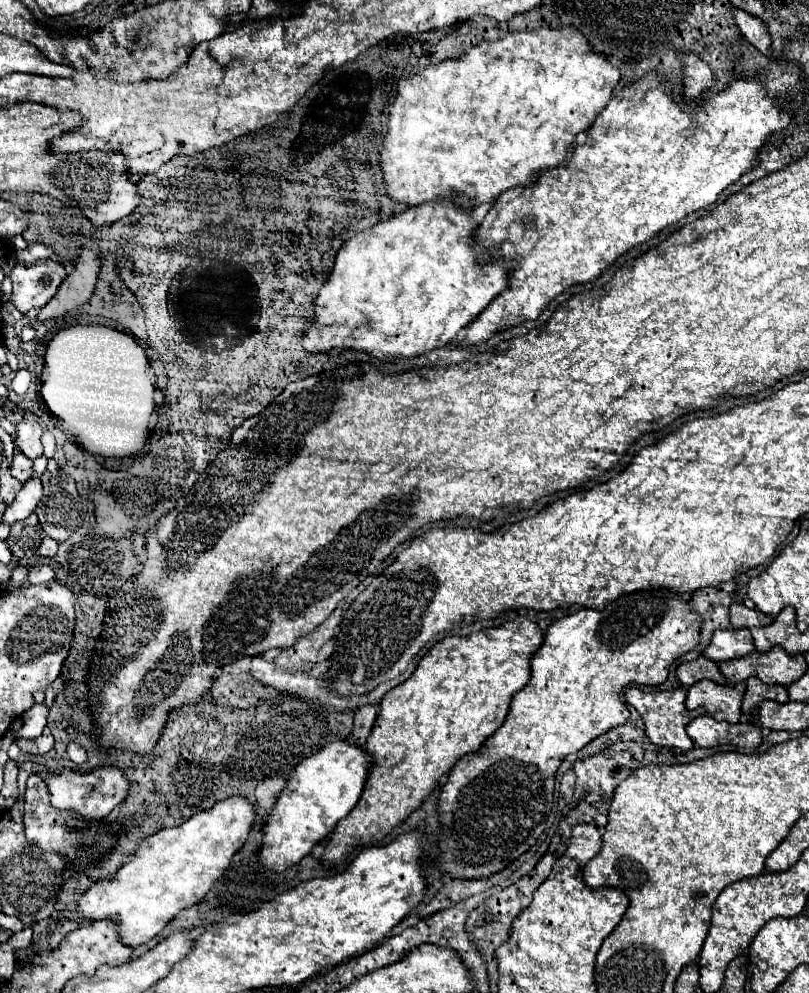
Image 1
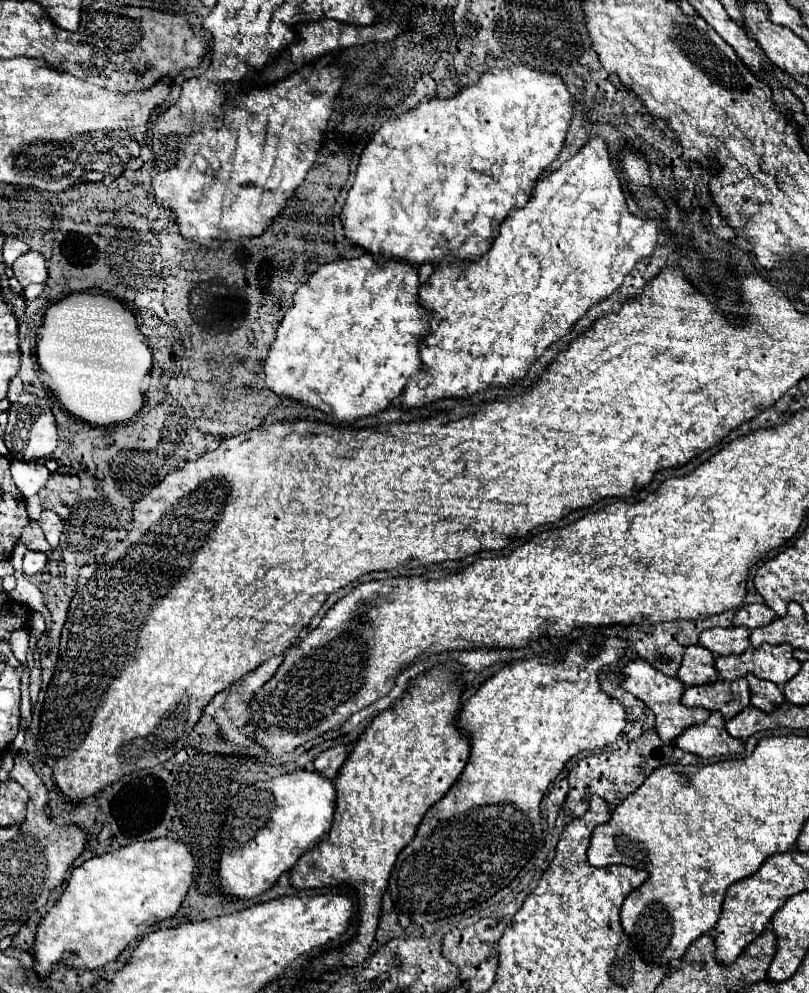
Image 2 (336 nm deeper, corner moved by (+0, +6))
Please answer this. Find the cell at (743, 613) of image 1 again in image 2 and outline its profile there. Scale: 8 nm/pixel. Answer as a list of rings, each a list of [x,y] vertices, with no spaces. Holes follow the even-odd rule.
[[[748,604],[736,610],[736,616],[732,620],[734,626],[746,626],[746,628],[760,628],[770,624],[776,618],[776,614],[766,604]]]

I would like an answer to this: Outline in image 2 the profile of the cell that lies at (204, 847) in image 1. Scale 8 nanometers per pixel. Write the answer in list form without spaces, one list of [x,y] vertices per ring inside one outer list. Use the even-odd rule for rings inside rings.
[[[174,838],[132,842],[114,852],[86,860],[72,872],[70,884],[66,882],[66,892],[60,896],[60,900],[38,922],[36,942],[34,942],[34,958],[36,958],[34,970],[38,972],[38,976],[48,976],[52,964],[56,962],[62,962],[66,966],[78,966],[84,970],[96,970],[116,960],[122,954],[122,950],[134,938],[144,936],[152,924],[172,918],[178,912],[192,884],[194,868],[196,860],[192,850],[188,848],[188,844]]]

